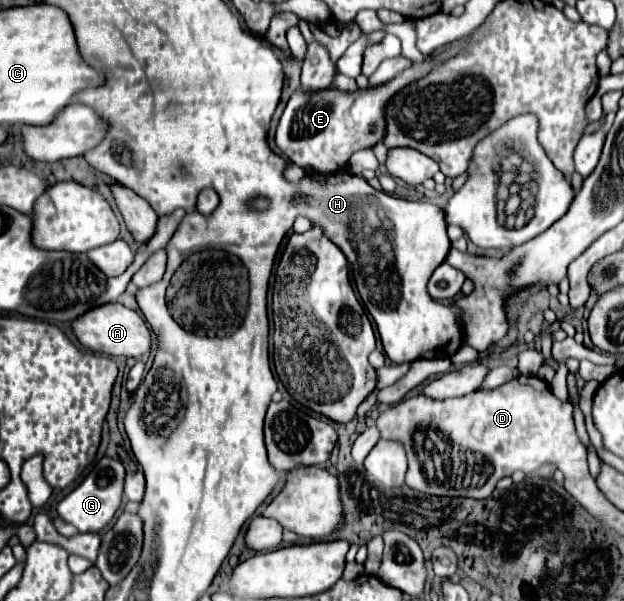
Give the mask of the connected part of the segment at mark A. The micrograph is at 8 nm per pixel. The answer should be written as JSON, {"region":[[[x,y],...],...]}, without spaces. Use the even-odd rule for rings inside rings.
{"region":[[[120,302],[104,304],[100,308],[92,308],[92,312],[84,312],[80,320],[72,322],[72,332],[84,348],[106,356],[124,356],[124,358],[140,358],[142,354],[148,354],[152,340],[152,332],[142,320],[142,316],[122,306]]]}

